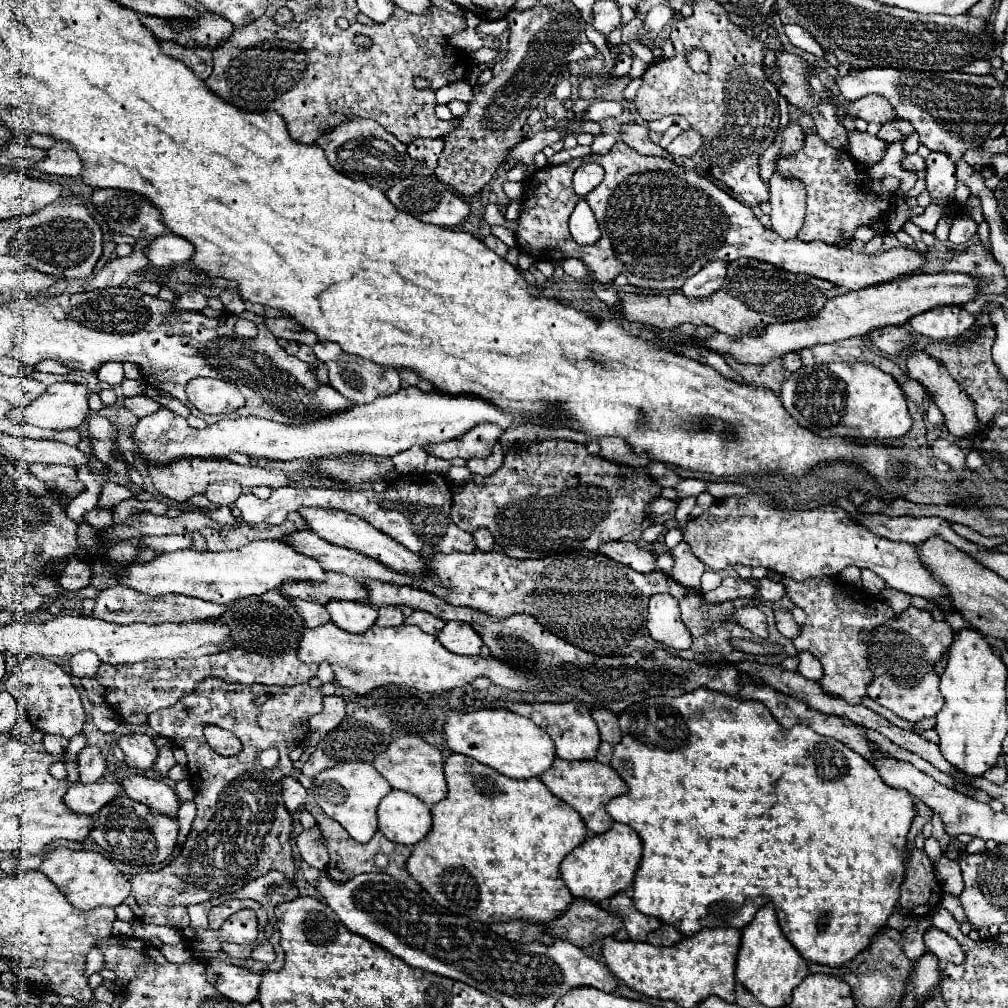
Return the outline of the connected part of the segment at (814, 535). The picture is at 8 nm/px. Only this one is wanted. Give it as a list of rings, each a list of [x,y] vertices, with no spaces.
[[[725,496],[717,500],[705,514],[689,520],[683,528],[683,540],[691,552],[711,570],[719,572],[727,566],[761,566],[793,580],[815,576],[835,576],[847,566],[869,568],[881,576],[889,588],[933,600],[941,610],[955,612],[955,604],[945,588],[925,568],[917,546],[909,542],[891,542],[867,532],[865,526],[849,520],[839,506],[823,506],[817,510],[787,510],[773,506],[763,496]]]

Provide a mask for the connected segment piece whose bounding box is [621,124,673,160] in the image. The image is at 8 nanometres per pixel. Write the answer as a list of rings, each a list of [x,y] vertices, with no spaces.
[[[625,124],[625,126],[621,128],[621,142],[625,142],[629,148],[635,148],[639,154],[661,156],[661,158],[665,158],[665,160],[673,160],[673,156],[671,156],[665,148],[661,148],[661,146],[657,146],[657,144],[653,144],[653,142],[649,140],[645,126]]]

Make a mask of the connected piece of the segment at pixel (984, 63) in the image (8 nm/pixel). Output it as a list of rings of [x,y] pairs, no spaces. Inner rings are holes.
[[[977,60],[975,64],[969,64],[965,68],[961,68],[963,72],[969,72],[969,74],[993,74],[993,66],[989,60]]]

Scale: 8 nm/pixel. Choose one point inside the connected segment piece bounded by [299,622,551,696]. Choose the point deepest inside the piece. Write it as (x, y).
(403, 655)

